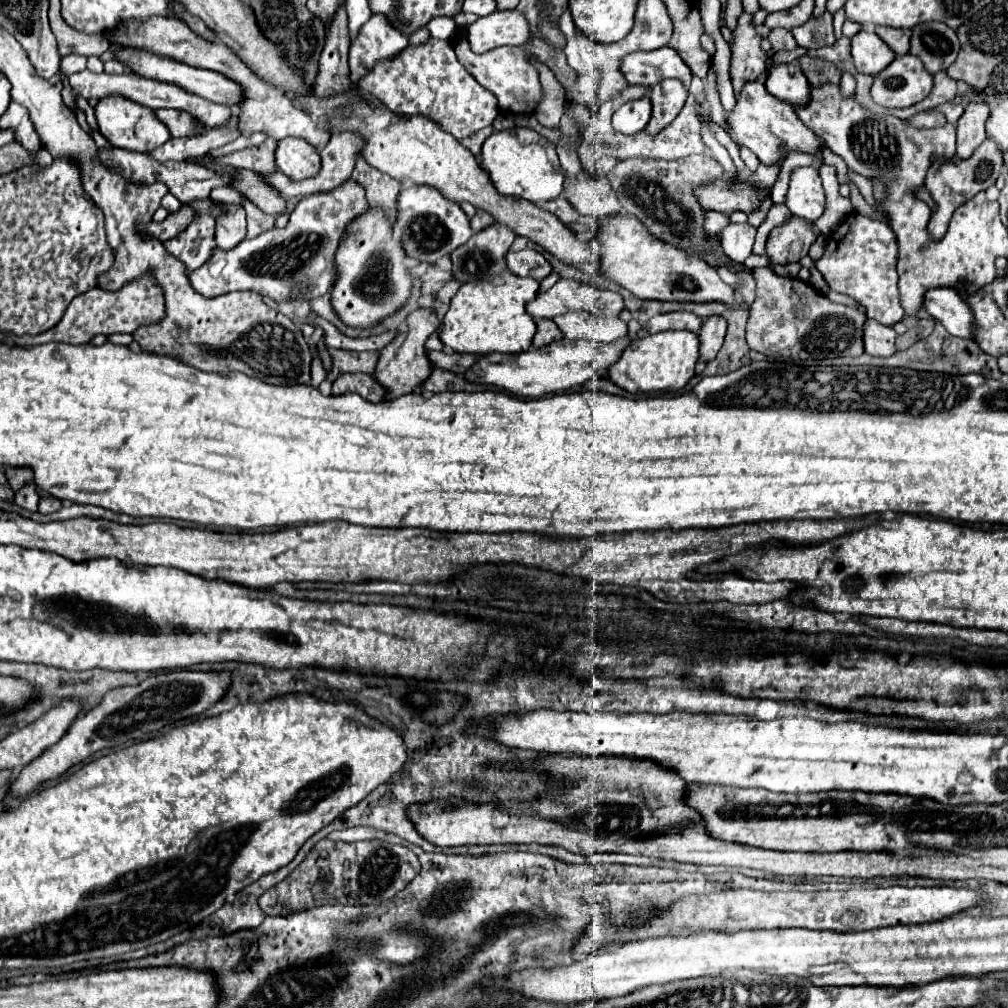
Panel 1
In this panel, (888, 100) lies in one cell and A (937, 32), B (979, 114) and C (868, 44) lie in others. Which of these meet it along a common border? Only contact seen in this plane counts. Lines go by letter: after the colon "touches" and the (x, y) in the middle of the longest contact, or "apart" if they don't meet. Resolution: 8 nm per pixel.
A: touches (922, 63)
B: apart
C: touches (886, 66)

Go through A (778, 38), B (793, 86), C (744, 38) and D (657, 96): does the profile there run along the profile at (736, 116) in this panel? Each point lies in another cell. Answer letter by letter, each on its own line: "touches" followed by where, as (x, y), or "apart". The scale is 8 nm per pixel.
A: apart
B: touches (776, 97)
C: touches (746, 84)
D: apart

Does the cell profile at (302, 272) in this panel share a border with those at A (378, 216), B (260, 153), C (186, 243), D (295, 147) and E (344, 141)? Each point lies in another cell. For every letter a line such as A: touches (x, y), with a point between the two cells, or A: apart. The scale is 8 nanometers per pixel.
A: touches (337, 247)
B: apart
C: touches (204, 262)
D: apart
E: touches (326, 191)

